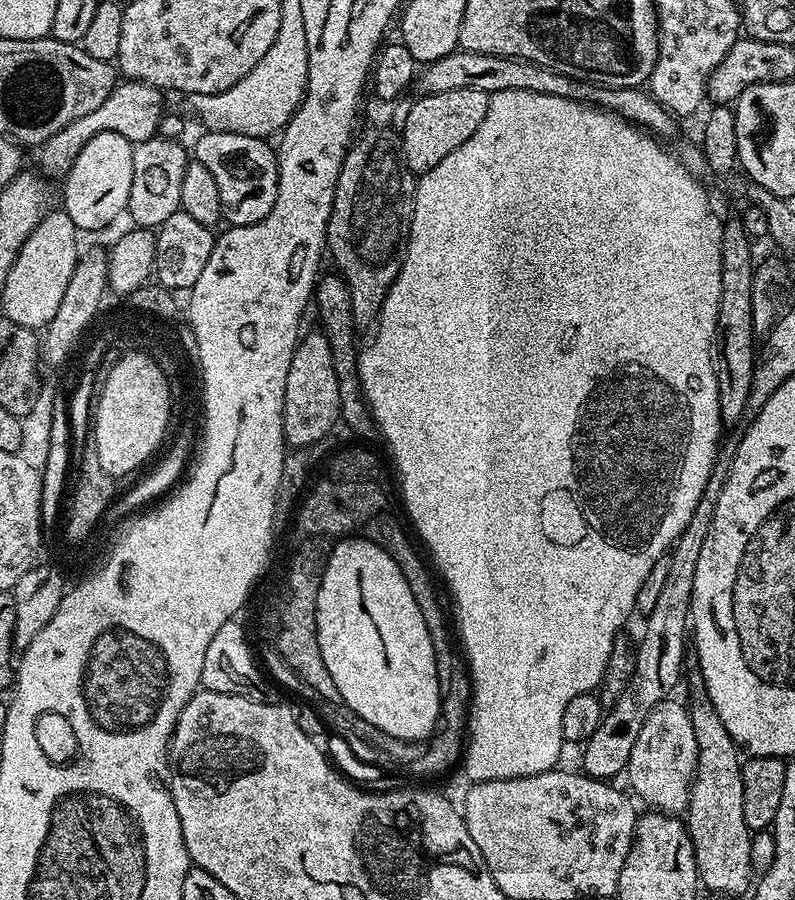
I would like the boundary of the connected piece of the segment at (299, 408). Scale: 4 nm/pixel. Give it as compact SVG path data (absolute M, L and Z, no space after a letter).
M316 332L316 334L305 333L301 340L297 343L296 352L294 358L291 359L291 364L287 370L286 376L286 394L284 395L284 412L283 412L283 434L285 443L291 447L300 447L304 445L310 445L331 433L335 428L334 424L339 423L340 417L340 408L341 408L341 395L338 394L338 382L337 375L334 374L334 368L332 367L332 347L329 344L329 340L322 332Z

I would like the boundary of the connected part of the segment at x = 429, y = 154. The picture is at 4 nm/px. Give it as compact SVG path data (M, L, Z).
M446 90L442 94L420 96L417 104L404 116L402 147L404 160L414 174L429 172L446 154L458 150L486 118L489 93L482 90Z

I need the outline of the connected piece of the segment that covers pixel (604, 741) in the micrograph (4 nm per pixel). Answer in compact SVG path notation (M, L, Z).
M727 455L716 456L716 464L712 467L710 478L706 482L706 490L686 526L686 530L680 532L680 537L672 545L667 558L666 583L662 586L658 598L654 602L654 610L643 621L644 633L640 636L640 645L635 645L636 665L634 674L622 690L618 702L607 709L604 717L600 719L598 730L594 730L592 737L584 741L583 771L594 780L611 781L625 771L630 762L630 750L634 750L634 742L642 731L642 726L654 710L663 700L669 699L676 688L676 683L681 683L684 670L684 639L690 636L690 609L692 607L692 595L694 594L694 570L698 570L698 558L702 554L702 542L710 530L710 522L714 518L714 506L718 506L718 494L722 494L722 486L728 477L730 460Z

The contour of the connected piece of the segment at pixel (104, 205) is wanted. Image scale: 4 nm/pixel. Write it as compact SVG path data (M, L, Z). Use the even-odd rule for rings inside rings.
M99 132L78 150L78 158L63 177L64 204L62 211L81 232L96 232L112 224L128 211L130 182L134 182L134 154L132 143L117 132Z

